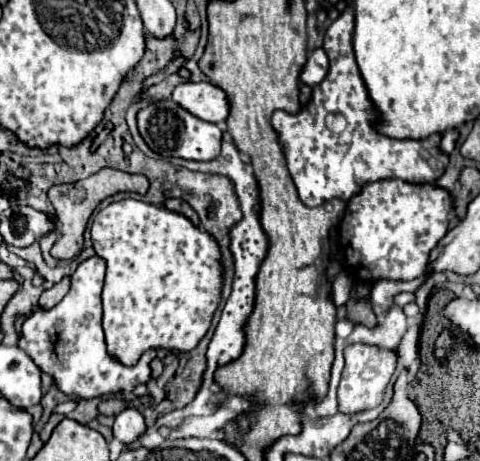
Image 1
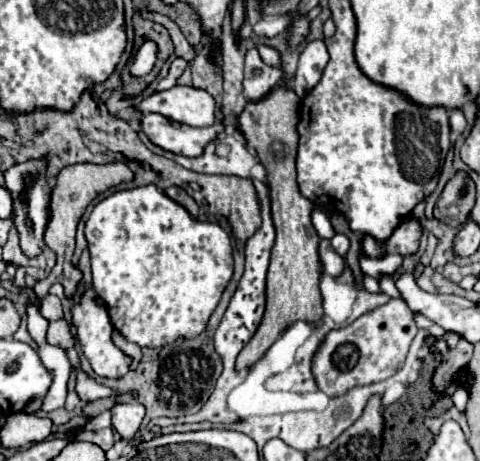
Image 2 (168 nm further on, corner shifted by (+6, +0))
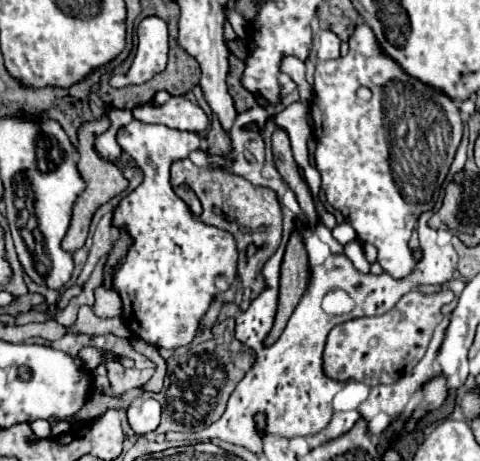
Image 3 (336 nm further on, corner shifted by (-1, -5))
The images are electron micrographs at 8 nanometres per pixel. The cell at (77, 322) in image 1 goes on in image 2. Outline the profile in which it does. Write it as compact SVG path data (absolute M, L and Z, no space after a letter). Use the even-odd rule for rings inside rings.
M86 288L80 296L80 300L72 306L72 324L76 328L76 336L78 336L78 342L82 346L82 352L84 356L88 358L92 370L96 372L96 376L102 376L102 378L122 378L130 372L130 364L132 364L132 358L128 354L124 354L114 342L112 342L112 324L110 324L110 318L108 318L108 312L106 308L98 302L98 296L94 292L94 288Z

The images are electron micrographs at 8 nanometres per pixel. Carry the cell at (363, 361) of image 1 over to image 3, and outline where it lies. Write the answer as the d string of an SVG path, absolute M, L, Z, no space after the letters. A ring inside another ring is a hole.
M441 289L439 293L411 291L399 299L399 303L375 317L357 317L337 325L325 345L325 373L339 381L365 381L369 385L395 383L403 373L411 371L419 359L423 359L433 329L443 319L441 307L453 301L453 291Z

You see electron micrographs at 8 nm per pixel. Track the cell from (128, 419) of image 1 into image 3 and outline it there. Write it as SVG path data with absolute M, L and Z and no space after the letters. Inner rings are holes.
M143 399L143 401L135 401L127 409L127 419L137 435L145 435L159 427L159 413L161 413L161 405L155 399Z

